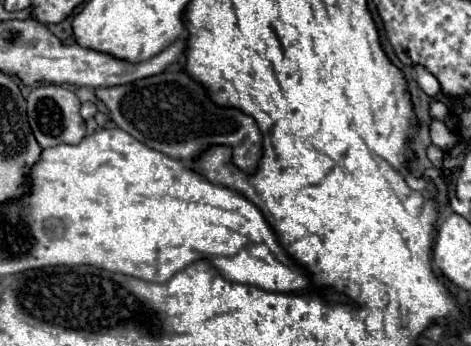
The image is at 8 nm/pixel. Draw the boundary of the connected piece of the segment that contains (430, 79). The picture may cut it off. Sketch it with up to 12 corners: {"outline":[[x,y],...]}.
{"outline":[[416,65],[418,85],[428,97],[434,99],[440,83],[424,67]]}

